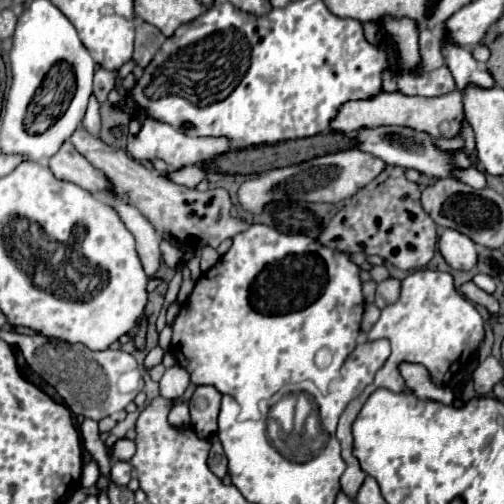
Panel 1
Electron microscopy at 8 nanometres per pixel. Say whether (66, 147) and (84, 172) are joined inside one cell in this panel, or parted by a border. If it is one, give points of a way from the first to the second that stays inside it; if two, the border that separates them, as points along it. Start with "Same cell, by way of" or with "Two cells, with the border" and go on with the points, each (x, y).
Same cell, by way of (67, 160)

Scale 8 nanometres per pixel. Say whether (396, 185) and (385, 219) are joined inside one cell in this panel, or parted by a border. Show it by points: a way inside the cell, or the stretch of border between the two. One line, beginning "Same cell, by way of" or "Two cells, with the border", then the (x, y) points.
Same cell, by way of (386, 200)

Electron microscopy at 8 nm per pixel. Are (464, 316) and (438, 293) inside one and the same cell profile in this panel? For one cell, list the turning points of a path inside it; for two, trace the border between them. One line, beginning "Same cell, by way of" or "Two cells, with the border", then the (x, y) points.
Same cell, by way of (448, 307)

